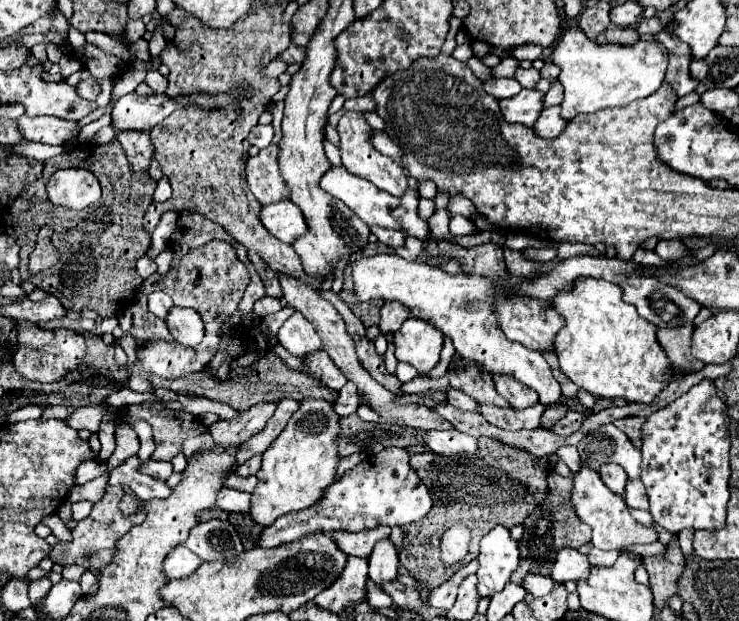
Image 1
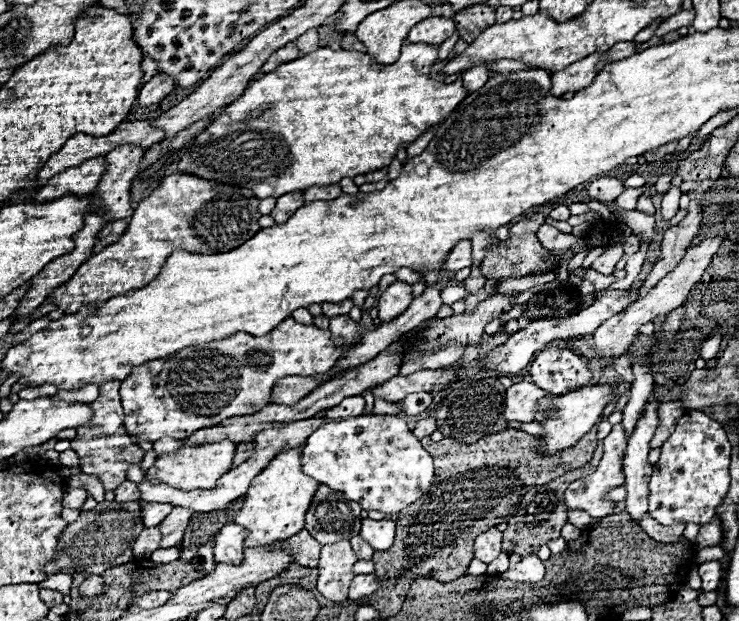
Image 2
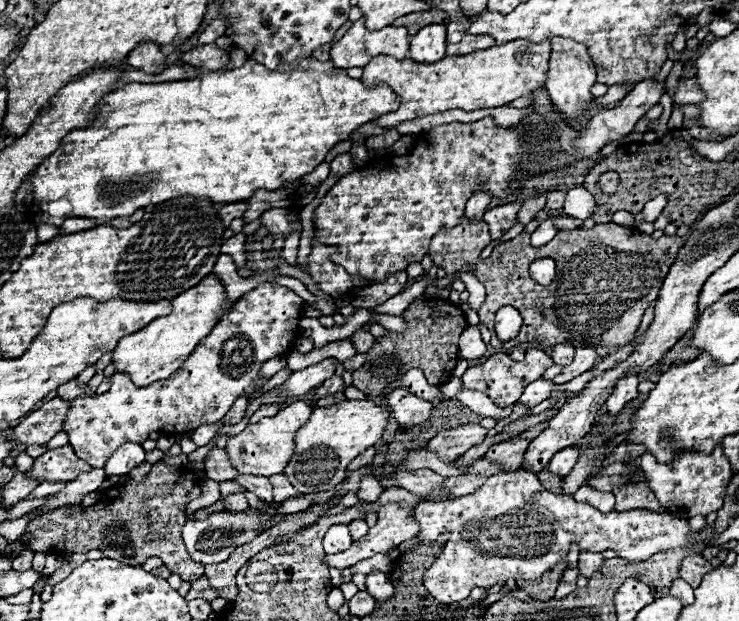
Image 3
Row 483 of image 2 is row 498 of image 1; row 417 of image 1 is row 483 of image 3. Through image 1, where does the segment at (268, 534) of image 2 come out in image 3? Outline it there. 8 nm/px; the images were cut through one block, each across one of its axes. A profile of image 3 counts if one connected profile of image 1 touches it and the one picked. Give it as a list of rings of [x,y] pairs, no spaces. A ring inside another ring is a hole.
[[[370,398],[344,400],[340,404],[316,408],[310,422],[296,432],[296,454],[284,474],[300,494],[324,492],[338,486],[346,478],[346,466],[382,438],[388,418],[388,408]]]

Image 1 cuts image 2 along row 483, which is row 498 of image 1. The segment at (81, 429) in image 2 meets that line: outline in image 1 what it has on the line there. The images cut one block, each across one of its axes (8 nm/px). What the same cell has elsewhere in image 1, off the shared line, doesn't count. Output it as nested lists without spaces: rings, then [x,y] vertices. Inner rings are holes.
[[[106,486],[106,494],[102,496],[100,502],[94,504],[92,512],[88,518],[80,520],[76,524],[76,528],[72,530],[72,540],[70,542],[58,542],[52,552],[50,558],[56,564],[68,566],[68,564],[78,564],[84,568],[92,568],[92,570],[100,570],[104,566],[108,566],[116,554],[116,542],[136,524],[144,522],[146,518],[146,510],[136,510],[134,514],[126,516],[120,510],[120,500],[124,498],[124,488],[122,486]]]

